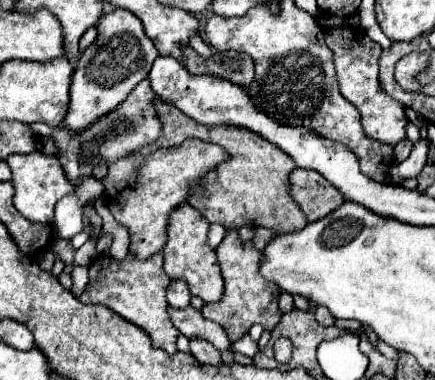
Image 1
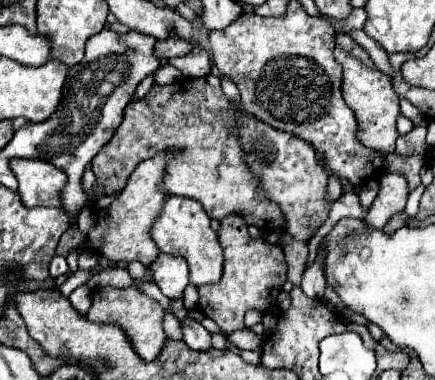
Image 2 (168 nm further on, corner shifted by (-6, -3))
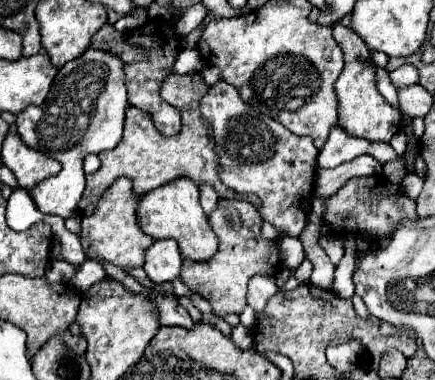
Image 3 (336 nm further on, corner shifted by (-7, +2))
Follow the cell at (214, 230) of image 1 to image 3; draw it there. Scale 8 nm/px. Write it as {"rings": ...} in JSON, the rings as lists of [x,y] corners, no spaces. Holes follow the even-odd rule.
{"rings":[[[201,184],[201,186],[199,186],[199,196],[201,196],[201,208],[209,214],[209,212],[215,208],[217,200],[219,200],[217,190],[215,190],[211,184]]]}

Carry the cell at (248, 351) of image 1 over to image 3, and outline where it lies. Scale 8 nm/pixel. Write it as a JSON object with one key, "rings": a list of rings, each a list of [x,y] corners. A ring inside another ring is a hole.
{"rings":[[[265,274],[265,276],[255,276],[249,282],[249,290],[247,290],[247,304],[253,310],[263,310],[267,300],[277,292],[277,284],[275,284],[275,276],[273,274]]]}

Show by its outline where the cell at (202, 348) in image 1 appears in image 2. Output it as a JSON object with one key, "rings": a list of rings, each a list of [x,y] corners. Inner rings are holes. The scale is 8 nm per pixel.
{"rings":[[[186,321],[182,327],[184,343],[194,351],[210,351],[212,349],[212,333],[206,331],[198,321]]]}

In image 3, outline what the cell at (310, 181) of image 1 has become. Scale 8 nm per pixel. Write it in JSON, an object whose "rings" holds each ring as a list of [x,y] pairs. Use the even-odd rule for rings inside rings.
{"rings":[[[215,82],[199,102],[203,118],[213,128],[215,152],[219,158],[219,180],[239,192],[255,194],[261,202],[259,214],[279,232],[299,236],[309,216],[309,200],[313,194],[317,148],[307,136],[291,134],[281,122],[253,112],[241,98],[235,86]]]}

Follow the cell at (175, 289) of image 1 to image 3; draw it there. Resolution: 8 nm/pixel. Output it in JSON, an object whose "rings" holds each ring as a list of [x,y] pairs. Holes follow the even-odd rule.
{"rings":[[[163,238],[155,240],[145,252],[145,272],[151,282],[163,284],[179,276],[181,270],[181,250],[175,240]]]}

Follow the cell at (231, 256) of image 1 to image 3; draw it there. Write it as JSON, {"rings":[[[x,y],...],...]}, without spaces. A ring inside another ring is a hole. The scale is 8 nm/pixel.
{"rings":[[[219,198],[217,208],[209,214],[209,224],[217,232],[219,238],[219,250],[213,258],[205,262],[195,262],[189,258],[183,258],[181,274],[179,278],[183,284],[191,290],[201,294],[205,300],[211,302],[213,310],[219,316],[225,314],[241,314],[245,308],[245,294],[247,294],[247,282],[255,274],[267,274],[277,272],[279,268],[279,250],[277,242],[271,242],[261,236],[261,216],[257,208],[247,200],[229,200]]]}

